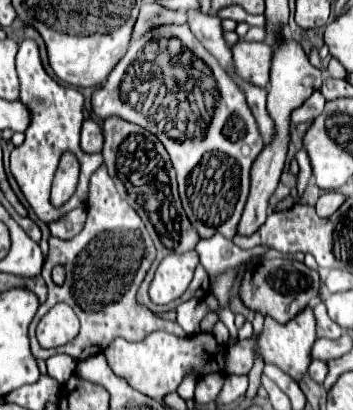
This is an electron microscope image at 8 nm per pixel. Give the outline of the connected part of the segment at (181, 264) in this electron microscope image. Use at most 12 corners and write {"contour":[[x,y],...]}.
{"contour":[[196,251],[164,257],[150,283],[152,303],[178,299],[200,261]]}

